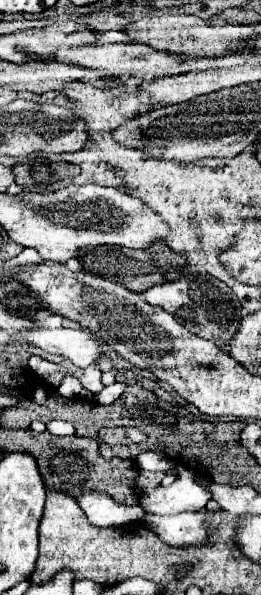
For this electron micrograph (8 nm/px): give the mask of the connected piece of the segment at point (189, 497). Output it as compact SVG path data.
M177 465L178 478L169 487L153 487L153 489L143 489L139 497L139 505L147 513L155 515L177 515L185 511L199 511L207 505L211 499L211 493L197 485L194 481L195 472Z

